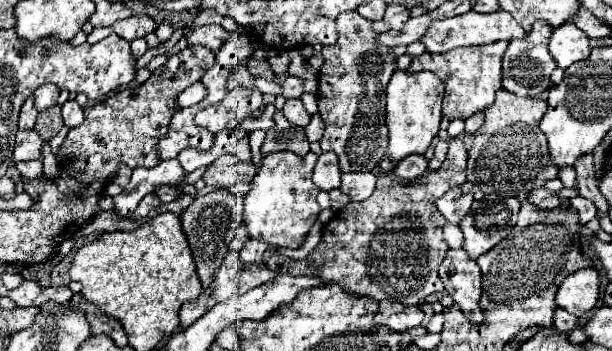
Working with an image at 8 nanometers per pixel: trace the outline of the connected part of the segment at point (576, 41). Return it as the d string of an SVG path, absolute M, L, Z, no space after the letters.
M564 24L554 28L550 36L550 54L560 68L568 68L574 62L590 56L588 36L576 28L576 24Z

